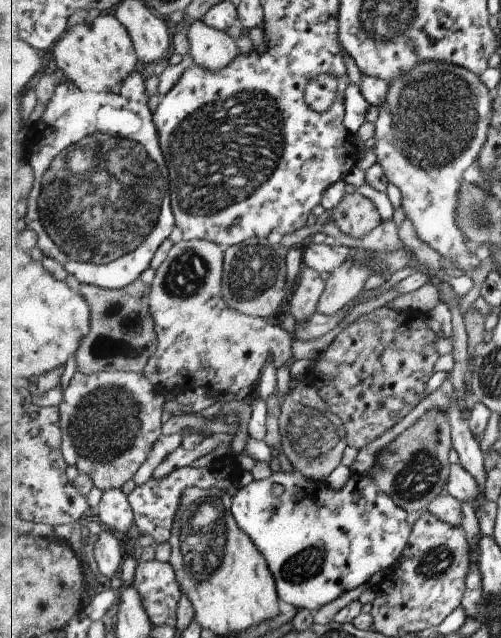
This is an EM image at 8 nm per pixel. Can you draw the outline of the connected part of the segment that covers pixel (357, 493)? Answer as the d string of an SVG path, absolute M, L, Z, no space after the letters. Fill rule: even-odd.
M374 465L367 474L351 473L351 477L346 482L346 485L339 490L329 488L324 481L320 483L309 480L309 478L305 478L300 471L296 471L295 469L291 473L280 470L265 480L255 480L237 491L237 494L233 497L233 516L236 518L236 522L240 528L253 540L253 544L260 549L261 554L263 554L265 560L268 561L269 569L272 570L273 575L276 577L277 591L280 594L281 600L285 603L290 604L297 610L311 610L312 613L315 613L319 608L323 608L326 604L337 600L337 598L345 594L345 592L355 590L355 588L359 588L359 586L363 586L363 584L367 585L369 580L371 580L371 576L373 577L373 574L378 574L377 572L387 570L387 568L394 566L395 562L397 562L397 560L399 561L399 557L404 555L405 548L408 548L409 540L412 537L413 528L423 514L422 512L407 512L407 510L397 506L391 499L391 496L382 493L379 488L377 488L375 478L371 478L377 470L379 470L379 468Z

